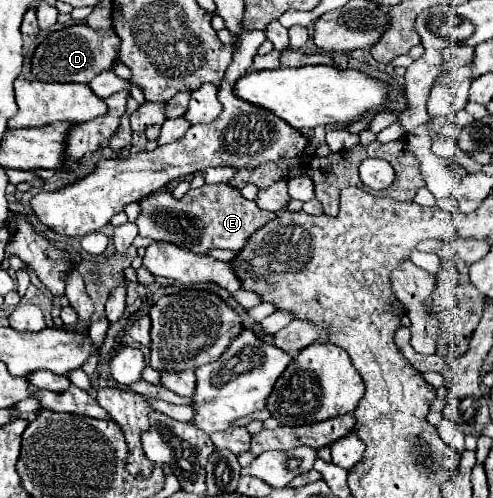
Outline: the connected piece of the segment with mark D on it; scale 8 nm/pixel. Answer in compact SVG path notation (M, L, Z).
M73 25L47 35L33 53L31 73L45 83L89 83L101 71L111 69L119 53L119 37L113 29L95 31L89 25Z

